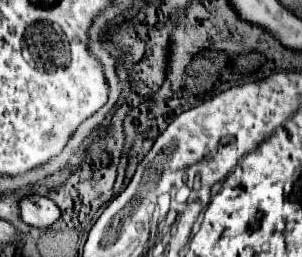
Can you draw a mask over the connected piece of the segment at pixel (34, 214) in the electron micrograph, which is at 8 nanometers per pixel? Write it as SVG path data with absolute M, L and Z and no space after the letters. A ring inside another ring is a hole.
M35 195L21 201L21 217L27 225L39 229L51 229L59 221L61 209L53 201Z

